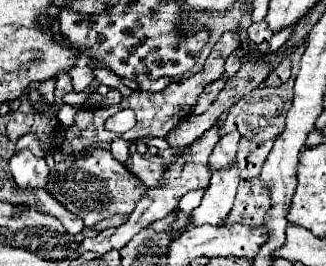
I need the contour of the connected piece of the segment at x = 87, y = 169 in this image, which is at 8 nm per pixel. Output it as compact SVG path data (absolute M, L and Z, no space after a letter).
M92 150L86 156L68 158L56 164L56 172L50 174L46 190L64 204L70 212L78 214L86 228L94 228L102 218L130 216L138 200L148 192L148 188L126 170L124 164L112 158L110 150Z

